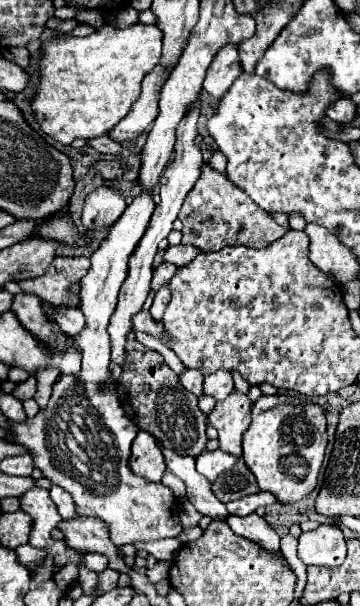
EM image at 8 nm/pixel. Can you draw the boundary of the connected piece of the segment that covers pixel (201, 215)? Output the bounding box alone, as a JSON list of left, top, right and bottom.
[178,163,286,251]

